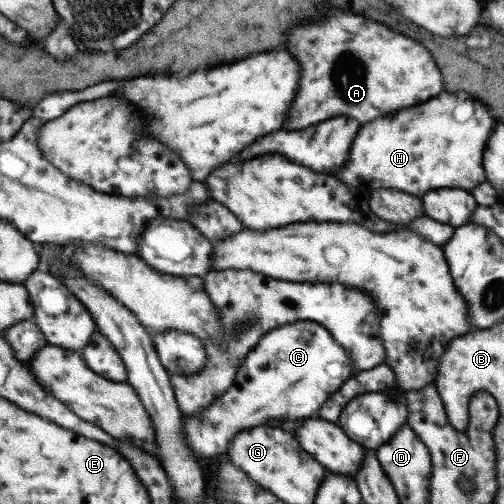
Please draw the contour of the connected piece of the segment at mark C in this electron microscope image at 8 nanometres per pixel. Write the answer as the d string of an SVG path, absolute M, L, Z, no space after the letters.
M297 320L271 330L263 336L254 350L249 352L246 362L239 369L236 384L226 395L215 400L206 412L198 416L184 415L183 431L187 446L191 448L191 452L195 452L196 458L201 462L219 458L221 454L227 456L231 442L243 430L265 426L271 420L296 420L314 416L330 396L358 371L363 370L357 370L351 365L351 357L347 355L347 351L330 335L324 325L311 320Z

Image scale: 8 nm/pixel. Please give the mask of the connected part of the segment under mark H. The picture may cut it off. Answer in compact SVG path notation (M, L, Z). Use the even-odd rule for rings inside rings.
M439 92L435 97L417 106L399 109L391 116L363 124L359 140L355 140L355 156L350 152L347 168L335 172L339 180L347 180L351 186L371 186L371 188L395 188L413 196L421 196L433 188L458 188L469 191L473 186L485 182L482 168L482 154L487 138L495 126L493 115L479 100L467 94Z

